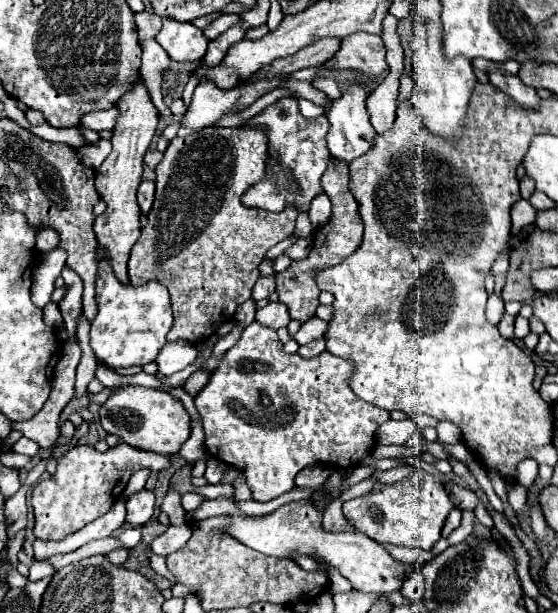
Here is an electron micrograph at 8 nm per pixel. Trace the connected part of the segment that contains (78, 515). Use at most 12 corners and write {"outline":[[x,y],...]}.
{"outline":[[74,446],[32,490],[38,540],[104,516],[136,470],[166,456]]}

